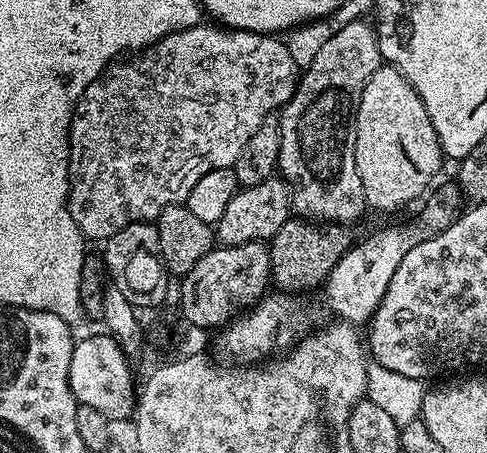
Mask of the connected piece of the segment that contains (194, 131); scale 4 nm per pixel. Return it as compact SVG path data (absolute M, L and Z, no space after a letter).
M200 22L194 24L192 28L186 28L180 32L169 34L165 38L161 38L157 43L151 45L150 48L144 48L138 54L128 55L126 58L120 58L104 68L102 74L96 78L91 85L81 94L81 98L75 104L75 113L71 115L71 161L69 162L69 178L71 179L71 189L67 195L67 205L73 214L73 222L77 222L77 226L81 230L81 234L88 241L99 240L98 242L105 242L113 234L117 234L117 230L125 230L125 226L129 226L138 220L145 220L148 222L158 221L160 214L166 208L174 204L186 205L187 199L191 196L193 186L197 186L197 182L201 182L201 178L205 178L205 174L209 174L215 168L230 169L237 162L237 154L241 154L241 150L245 150L245 142L249 142L249 138L253 138L253 134L257 134L257 130L265 122L265 118L269 118L272 114L278 113L284 104L288 104L295 93L295 86L299 82L301 75L300 65L295 65L295 56L282 44L280 37L275 34L268 34L265 32L245 32L242 30L232 30L222 26L212 26L207 22Z

